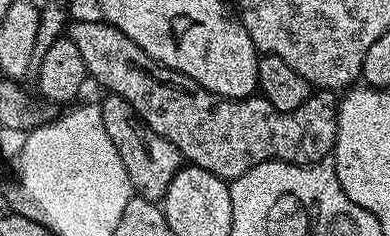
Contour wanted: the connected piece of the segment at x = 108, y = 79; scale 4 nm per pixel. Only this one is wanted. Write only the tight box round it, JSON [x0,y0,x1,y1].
[66,21,338,180]

